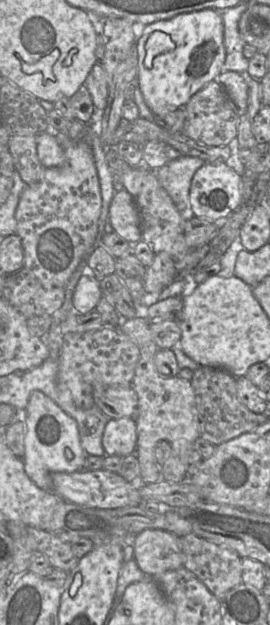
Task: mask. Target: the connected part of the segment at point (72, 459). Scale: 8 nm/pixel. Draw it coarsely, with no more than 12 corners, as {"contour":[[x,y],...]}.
{"contour":[[39,390],[26,407],[24,469],[42,490],[84,470],[76,421]]}

